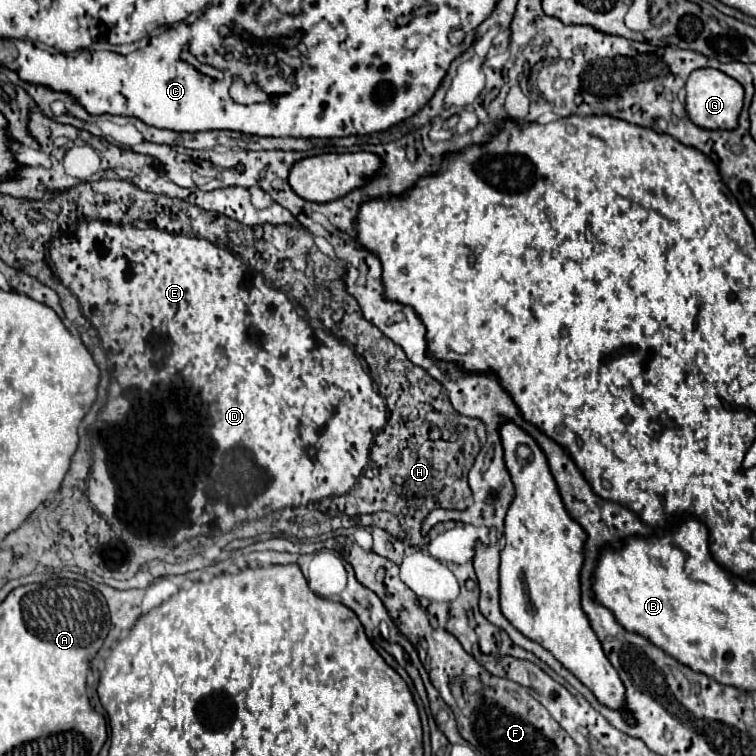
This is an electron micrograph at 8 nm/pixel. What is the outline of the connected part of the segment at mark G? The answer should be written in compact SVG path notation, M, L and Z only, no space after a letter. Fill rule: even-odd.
M695 69L685 85L687 117L701 129L737 129L737 119L743 109L743 87L733 77L719 69Z

